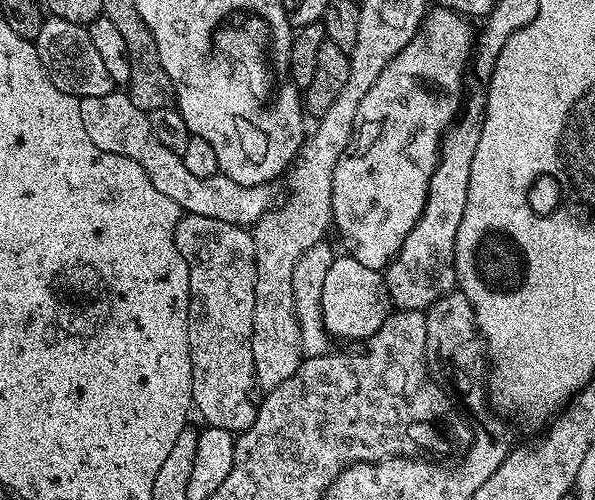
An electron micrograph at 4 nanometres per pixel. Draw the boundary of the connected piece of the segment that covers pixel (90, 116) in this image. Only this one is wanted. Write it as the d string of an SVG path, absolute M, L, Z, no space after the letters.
M115 90L101 97L81 99L80 113L82 126L86 126L86 134L90 134L90 142L94 142L98 150L138 162L146 170L150 182L154 182L154 187L166 194L166 198L174 198L174 202L178 202L178 206L187 214L202 214L202 218L218 218L218 222L230 222L240 228L248 228L257 224L273 207L273 189L269 185L242 186L223 174L210 178L197 178L195 174L190 174L184 165L183 155L166 150L166 146L154 138L148 113L138 110L138 106L130 102L127 91Z

